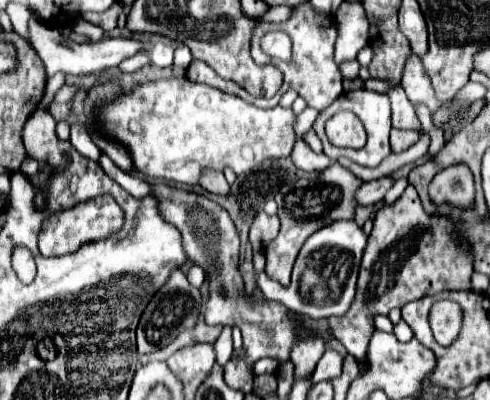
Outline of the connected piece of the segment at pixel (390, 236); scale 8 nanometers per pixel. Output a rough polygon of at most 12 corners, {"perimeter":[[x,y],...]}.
{"perimeter":[[408,184],[374,216],[350,312],[362,368],[376,314],[471,290],[466,246]]}

